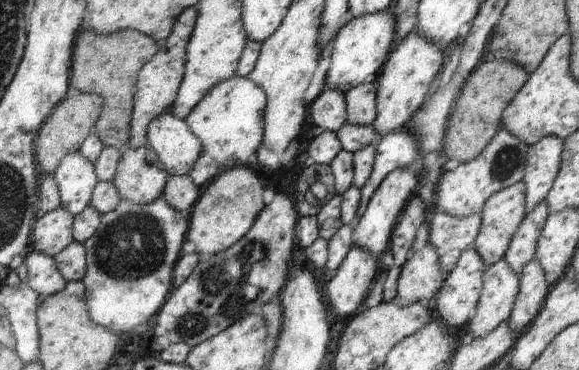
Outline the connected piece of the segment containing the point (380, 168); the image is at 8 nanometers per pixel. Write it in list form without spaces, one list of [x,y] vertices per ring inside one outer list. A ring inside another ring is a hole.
[[[407,131],[385,134],[377,144],[377,157],[369,181],[361,188],[362,198],[355,224],[363,217],[381,182],[397,168],[408,168],[423,158],[414,136]]]

